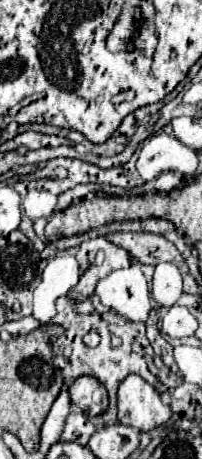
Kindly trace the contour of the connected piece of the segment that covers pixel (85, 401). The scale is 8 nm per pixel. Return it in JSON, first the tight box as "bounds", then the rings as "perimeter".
{"bounds":[70,376,108,416],"perimeter":[[[78,376],[70,388],[70,400],[82,408],[88,416],[98,416],[108,406],[108,394],[106,388],[92,376]]]}

